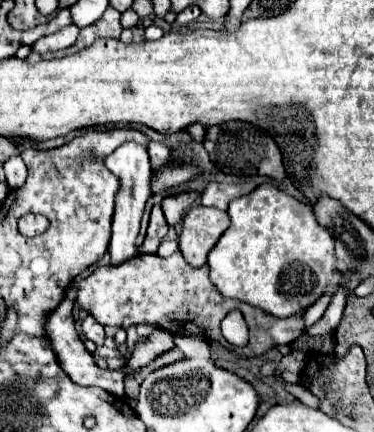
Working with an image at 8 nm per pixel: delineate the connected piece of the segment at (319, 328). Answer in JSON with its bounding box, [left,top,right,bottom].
[306,287,347,336]

